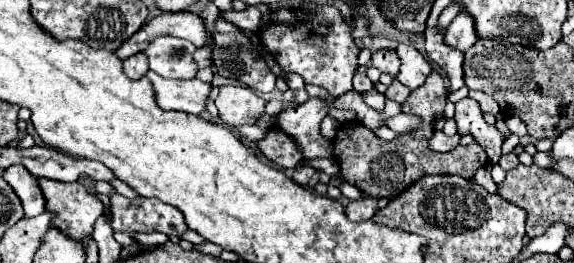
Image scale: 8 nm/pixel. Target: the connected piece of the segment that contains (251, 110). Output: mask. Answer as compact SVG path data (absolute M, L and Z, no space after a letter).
M222 85L216 97L218 115L228 127L258 123L264 115L264 105L266 101L254 89L242 85Z

